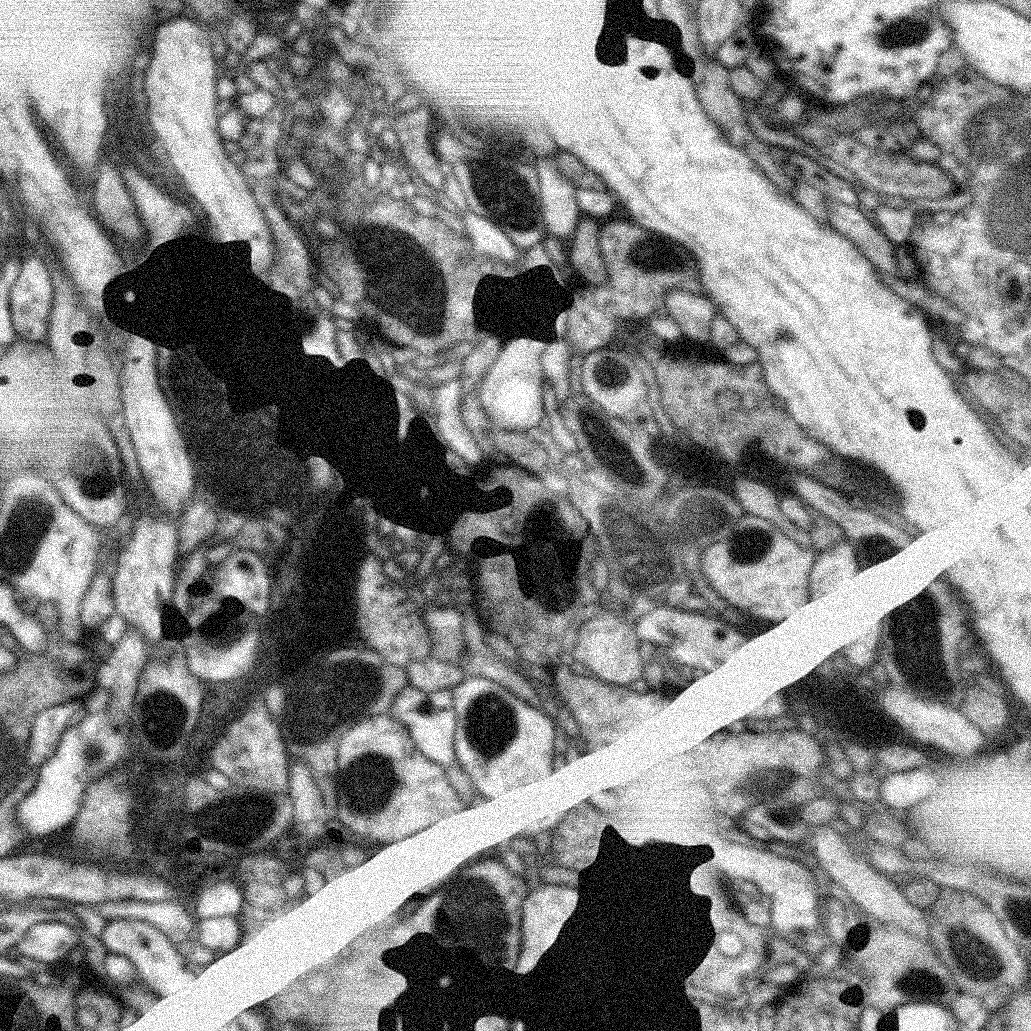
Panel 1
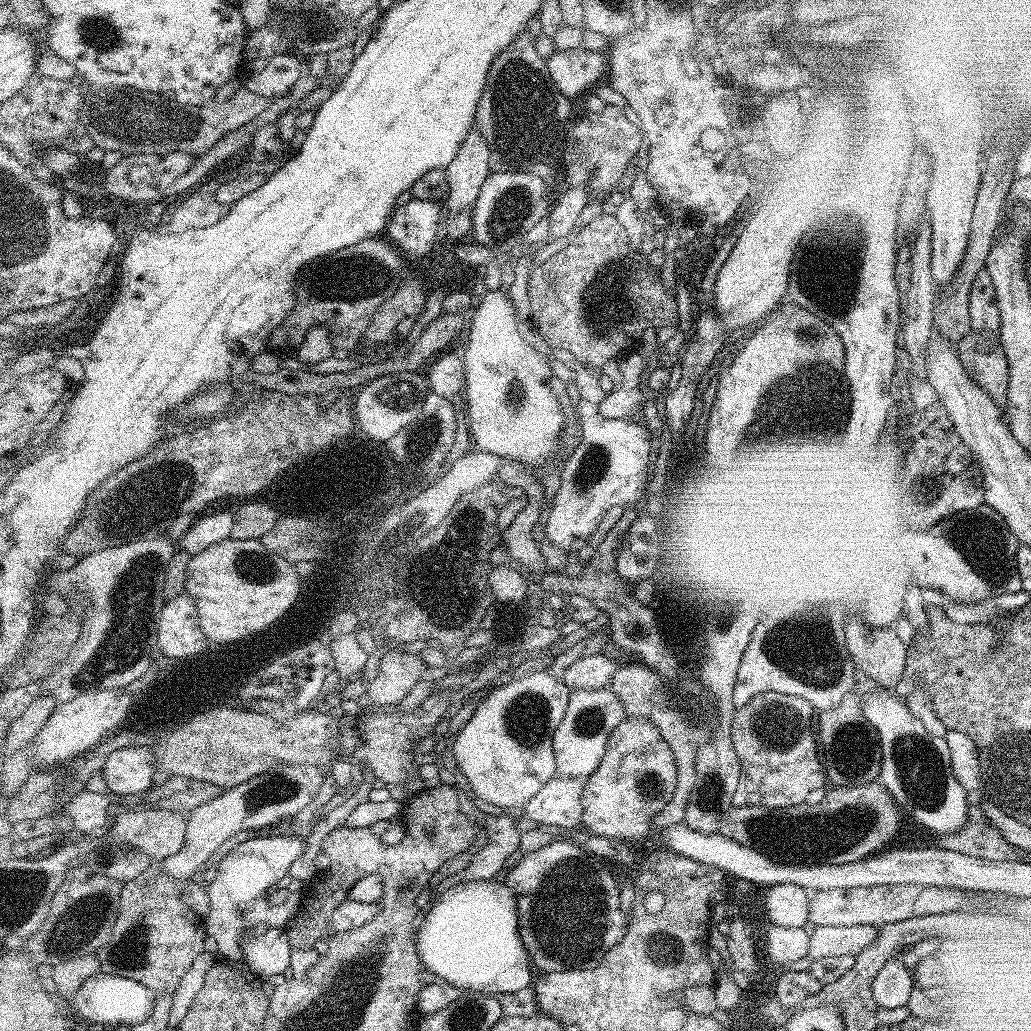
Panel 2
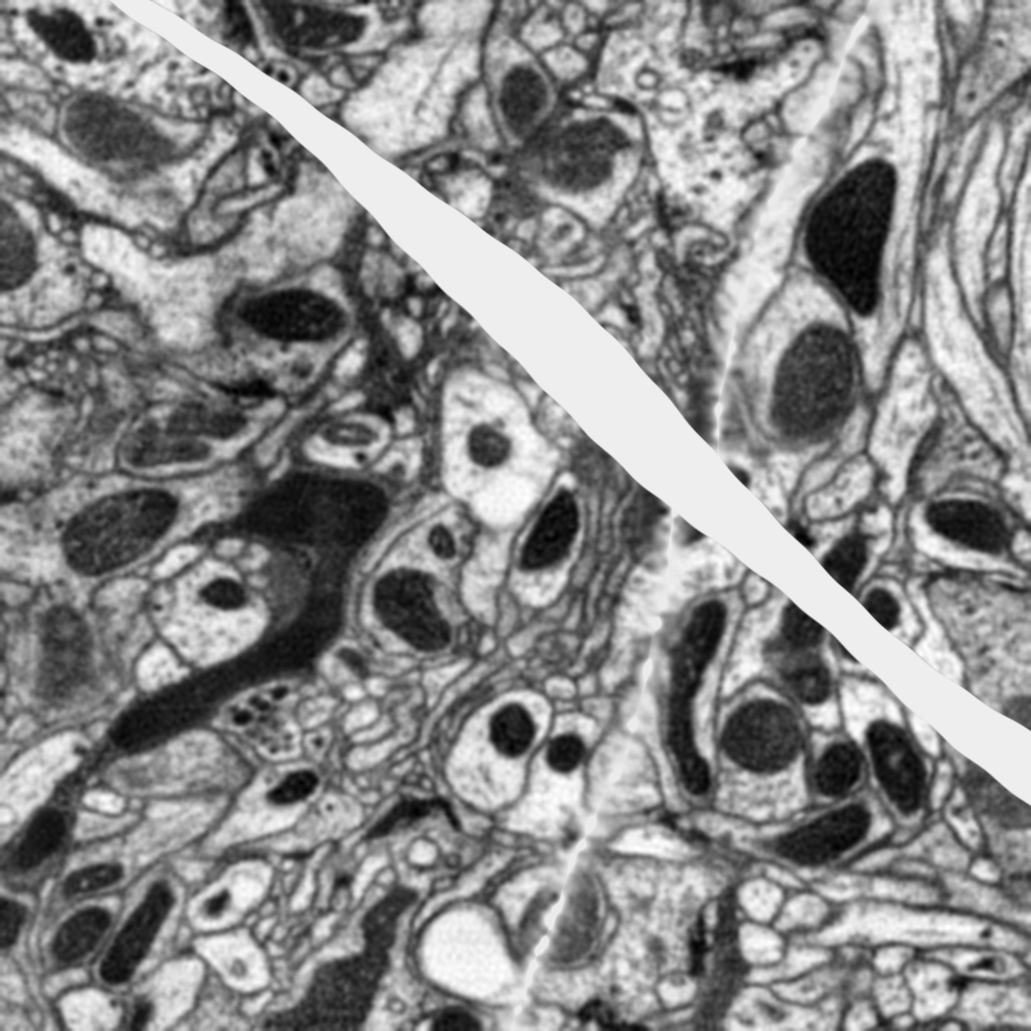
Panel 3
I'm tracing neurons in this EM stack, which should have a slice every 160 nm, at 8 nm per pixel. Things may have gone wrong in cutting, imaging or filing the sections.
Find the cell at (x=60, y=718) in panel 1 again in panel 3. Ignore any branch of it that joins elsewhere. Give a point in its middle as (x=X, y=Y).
(x=944, y=779)

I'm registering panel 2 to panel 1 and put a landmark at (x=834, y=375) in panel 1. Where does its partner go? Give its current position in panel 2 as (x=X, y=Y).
(x=189, y=386)

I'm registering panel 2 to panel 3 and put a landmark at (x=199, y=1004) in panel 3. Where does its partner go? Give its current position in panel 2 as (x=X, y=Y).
(x=210, y=984)

